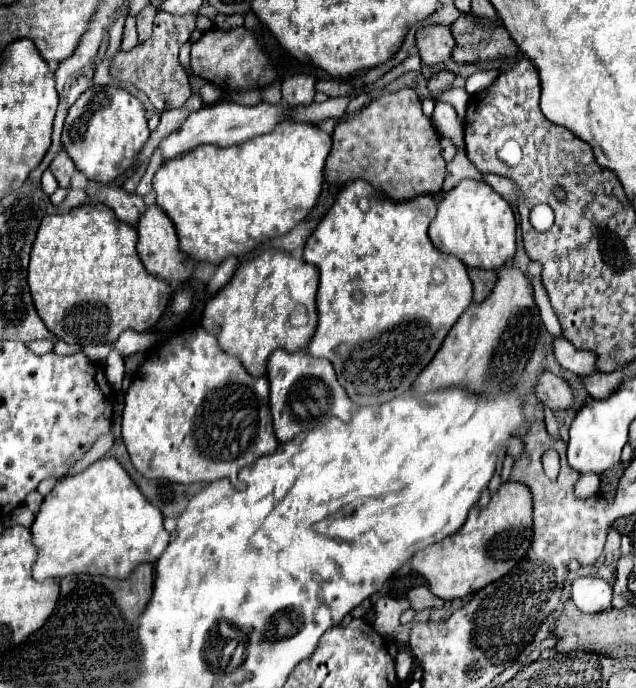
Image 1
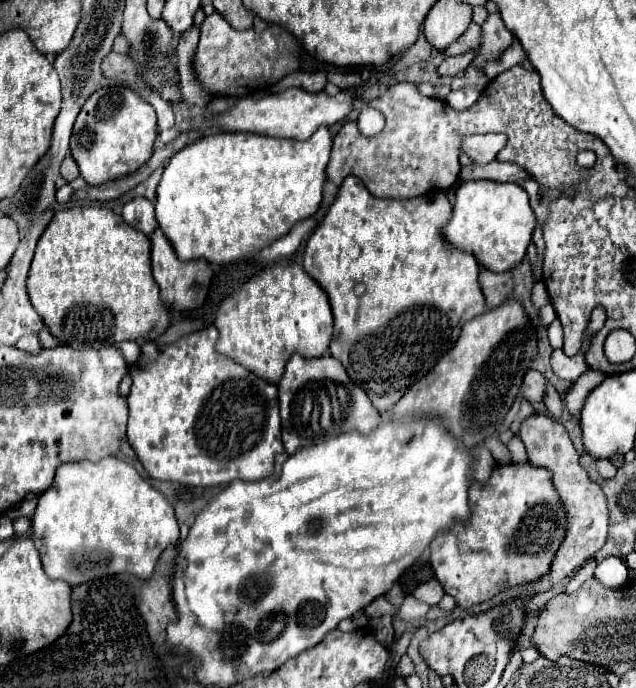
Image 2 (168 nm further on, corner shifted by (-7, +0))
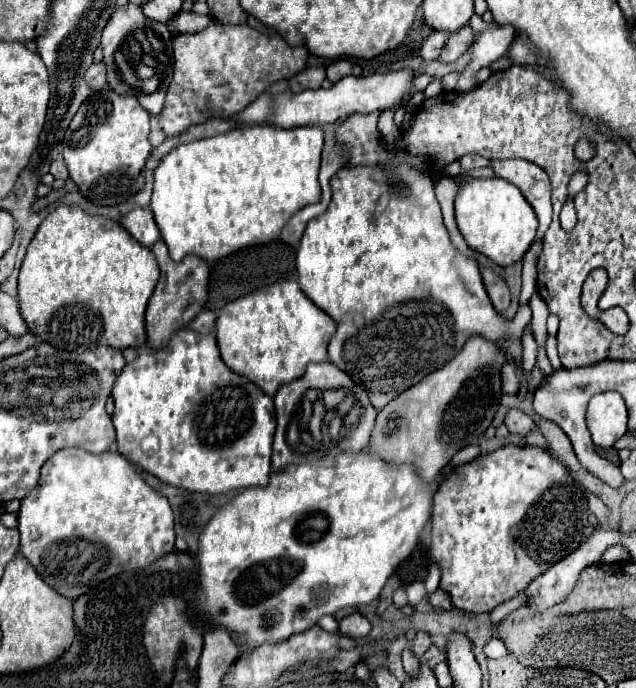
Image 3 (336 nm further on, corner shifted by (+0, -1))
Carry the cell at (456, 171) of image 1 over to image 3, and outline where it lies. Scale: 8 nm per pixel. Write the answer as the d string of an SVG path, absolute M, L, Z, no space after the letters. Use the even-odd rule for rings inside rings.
M510 159L510 161L492 161L492 169L498 177L514 183L526 201L534 207L536 217L540 221L538 237L542 237L552 219L552 203L550 203L550 181L542 167L524 161L524 159Z

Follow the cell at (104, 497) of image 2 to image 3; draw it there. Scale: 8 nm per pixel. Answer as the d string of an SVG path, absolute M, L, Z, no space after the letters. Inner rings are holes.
M80 447L56 451L42 467L34 491L22 499L18 513L20 555L38 571L38 575L60 595L78 599L92 585L106 581L122 571L144 569L158 557L174 551L174 513L164 495L154 491L130 461L118 451L94 455Z

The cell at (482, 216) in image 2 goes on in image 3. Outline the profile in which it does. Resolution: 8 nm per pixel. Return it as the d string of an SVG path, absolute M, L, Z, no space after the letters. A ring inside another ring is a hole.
M500 177L468 179L456 197L456 223L470 249L486 255L500 267L508 267L524 257L536 239L538 219L520 189Z

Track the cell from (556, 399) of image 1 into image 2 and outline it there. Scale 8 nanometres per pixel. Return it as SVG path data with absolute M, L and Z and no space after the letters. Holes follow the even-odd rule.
M529 370L525 374L525 382L521 390L529 402L541 402L545 396L545 386L547 386L547 378L537 370Z

